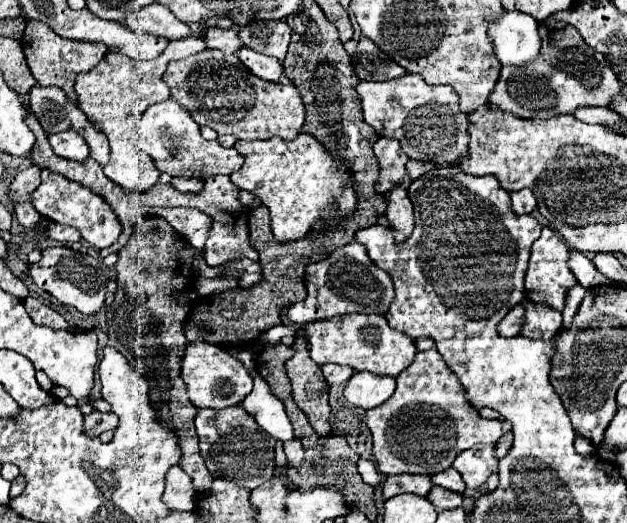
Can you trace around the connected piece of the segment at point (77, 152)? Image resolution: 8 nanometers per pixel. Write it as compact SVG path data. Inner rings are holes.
M77 131L51 133L49 143L59 157L65 157L65 159L71 159L71 161L81 161L81 159L89 157L89 147Z

